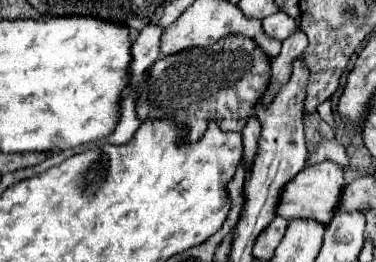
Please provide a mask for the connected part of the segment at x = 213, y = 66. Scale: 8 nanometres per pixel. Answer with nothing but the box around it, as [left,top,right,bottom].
[136,34,270,142]

